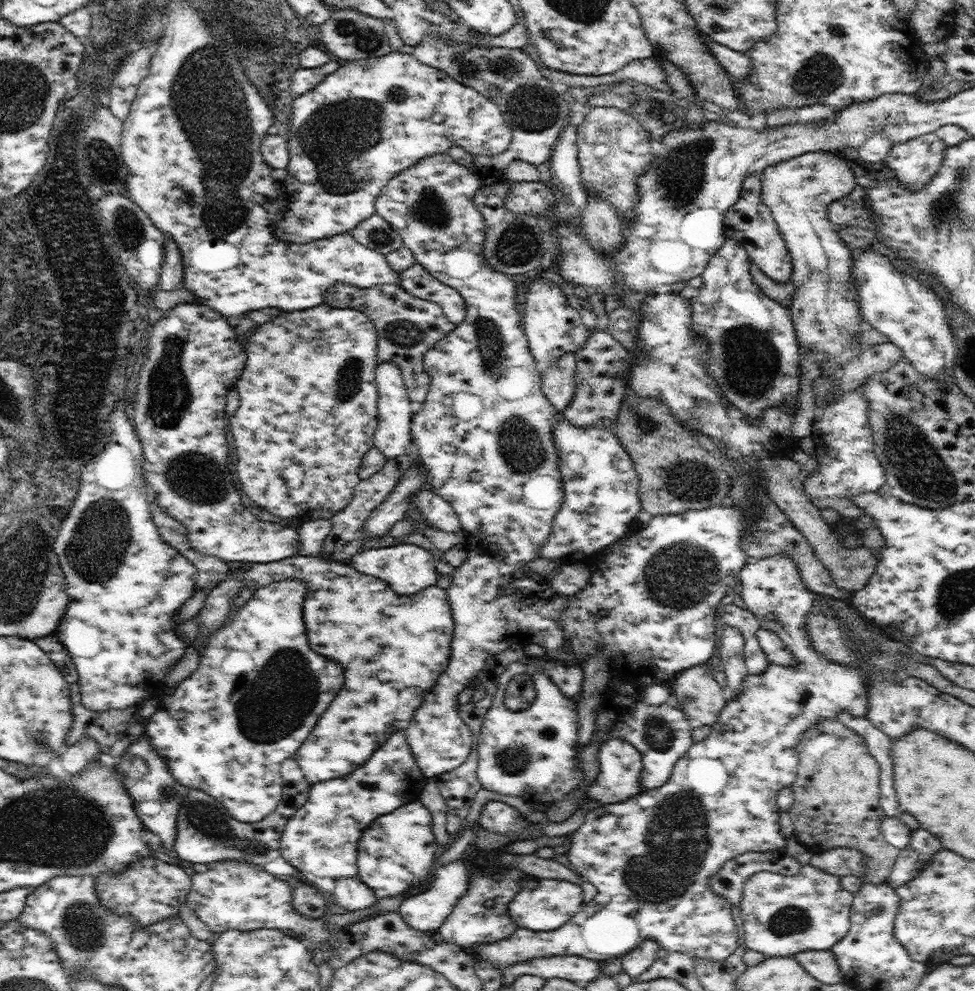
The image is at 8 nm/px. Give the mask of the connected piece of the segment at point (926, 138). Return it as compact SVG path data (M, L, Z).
M935 133L916 136L909 142L896 144L882 164L886 164L910 191L926 187L937 175L946 146Z

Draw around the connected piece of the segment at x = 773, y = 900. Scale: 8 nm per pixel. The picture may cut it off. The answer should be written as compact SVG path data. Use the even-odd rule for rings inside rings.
M806 865L798 874L762 871L749 876L744 883L740 903L745 946L766 957L788 957L800 951L825 951L842 940L850 930L850 905L853 894L840 884L840 877Z

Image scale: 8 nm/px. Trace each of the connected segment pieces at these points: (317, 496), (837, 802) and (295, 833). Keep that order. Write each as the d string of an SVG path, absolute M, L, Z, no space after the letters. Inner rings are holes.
M323 302L314 308L310 307L292 312L283 311L278 318L258 325L244 338L244 342L246 362L242 375L235 385L240 397L239 407L228 419L228 430L232 432L232 438L234 438L237 448L238 462L236 462L236 468L239 481L242 483L242 490L246 496L256 502L256 506L279 516L281 519L297 519L301 523L319 518L332 518L338 510L342 510L352 500L356 485L361 481L360 476L358 476L358 469L360 469L364 455L374 446L374 435L378 428L378 392L375 372L380 360L377 355L377 332L374 323L366 314L358 310L332 308ZM292 464L302 466L304 472L304 479L299 488L291 488L282 477L284 468L288 468Z
M837 719L823 721L804 732L800 744L799 771L790 784L794 803L787 810L793 820L793 837L812 854L832 848L854 848L866 856L864 883L886 884L900 849L886 842L880 825L886 813L880 802L880 771L864 738Z
M394 732L374 751L370 759L366 760L366 764L353 773L311 785L306 804L294 812L294 816L290 817L283 830L279 844L281 856L290 865L314 874L318 881L324 884L331 884L338 878L357 878L357 854L363 832L374 819L390 814L403 804L418 800L426 779L414 760L405 732Z

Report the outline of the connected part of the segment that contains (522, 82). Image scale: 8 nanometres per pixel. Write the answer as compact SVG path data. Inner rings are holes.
M427 37L414 47L414 55L422 64L442 70L456 82L471 86L488 100L494 101L501 110L513 138L509 148L497 155L475 155L458 146L452 146L448 154L476 176L501 174L513 160L525 160L531 165L551 160L561 132L569 123L571 109L560 88L544 77L537 58L531 49L474 46L452 43L439 37Z

